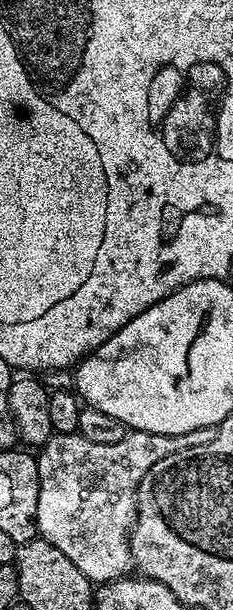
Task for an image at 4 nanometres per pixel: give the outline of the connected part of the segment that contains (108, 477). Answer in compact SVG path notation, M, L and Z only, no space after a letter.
M216 427L195 429L182 435L156 435L146 431L130 430L123 441L115 441L115 445L98 445L95 441L87 441L82 435L53 434L40 448L36 456L37 473L39 475L39 499L37 501L37 530L40 538L45 539L79 573L83 573L94 585L112 583L120 579L130 570L129 533L133 530L133 521L137 518L137 490L151 465L163 461L171 453L179 453L183 449L191 449L199 445L207 445L215 438Z

